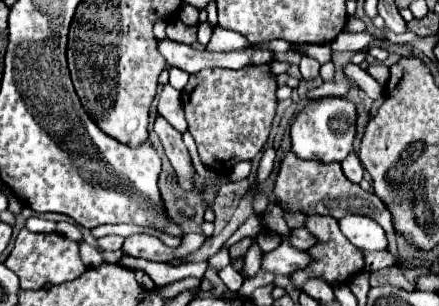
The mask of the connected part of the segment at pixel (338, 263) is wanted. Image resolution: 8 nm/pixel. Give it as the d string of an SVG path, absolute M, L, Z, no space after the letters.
M307 215L307 221L305 221L305 229L315 235L317 243L313 247L309 247L309 265L303 267L303 269L297 269L289 275L291 283L297 287L297 289L303 289L303 285L309 281L309 279L321 279L325 283L329 283L331 287L337 287L337 285L343 285L343 283L349 283L357 273L361 273L361 269L365 267L365 259L363 259L363 253L361 249L353 247L345 235L341 235L341 229L339 229L339 221L335 217L329 217L329 215Z

